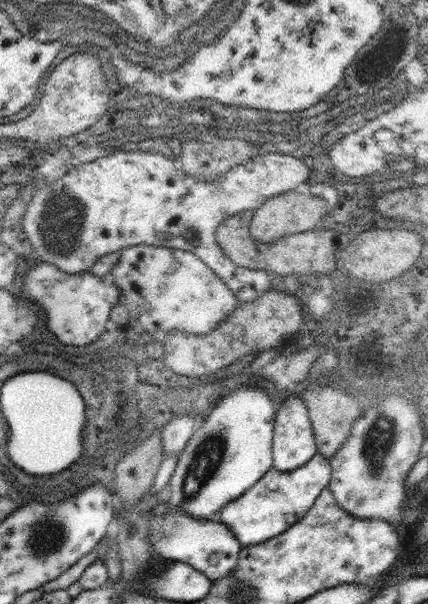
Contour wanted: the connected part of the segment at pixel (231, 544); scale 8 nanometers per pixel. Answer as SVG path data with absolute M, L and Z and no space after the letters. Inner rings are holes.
M161 508L157 510L157 514L151 514L149 518L149 538L151 538L151 548L155 556L161 556L169 562L181 562L187 564L199 572L203 572L211 582L217 580L225 580L231 578L233 570L237 568L237 558L241 552L241 546L237 544L237 538L233 536L233 532L227 530L227 526L223 526L221 516L213 516L209 522L197 522L189 516L177 514L173 512L173 516L163 518ZM161 528L165 530L165 534L161 536Z

